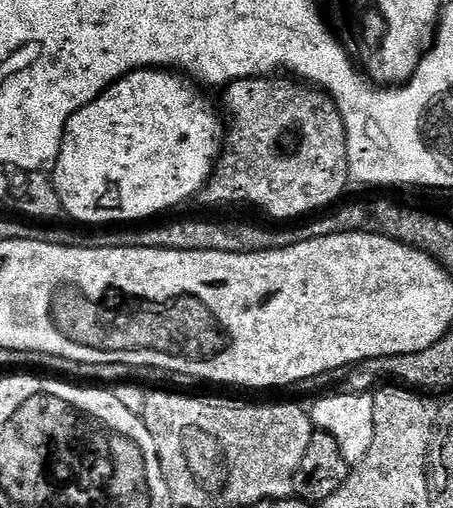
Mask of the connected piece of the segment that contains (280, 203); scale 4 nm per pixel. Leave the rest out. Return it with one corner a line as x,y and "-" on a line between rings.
269,76
233,80
231,84
225,85
223,92
226,93
222,96
221,107
224,112
226,107
225,115
228,117
224,147
218,163
214,165
210,181
200,193
200,200
206,204
251,204
275,216
278,219
275,221
294,222
321,213
343,199
342,191
346,184
351,183
348,138
338,106
325,92
294,78

